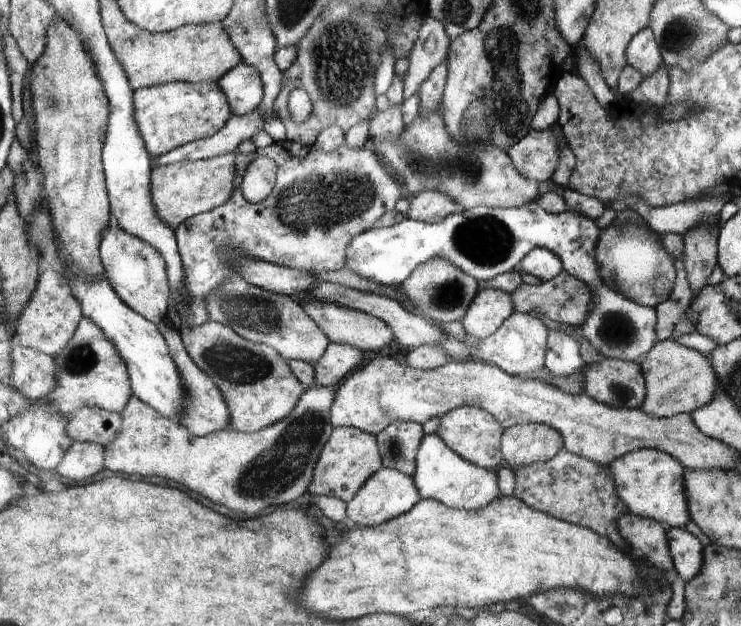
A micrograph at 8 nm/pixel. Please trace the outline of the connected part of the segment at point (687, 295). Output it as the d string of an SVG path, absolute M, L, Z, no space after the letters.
M683 254L674 258L675 286L669 301L665 301L655 310L657 311L656 342L671 339L674 326L686 314L692 305L694 292L688 282L684 266Z

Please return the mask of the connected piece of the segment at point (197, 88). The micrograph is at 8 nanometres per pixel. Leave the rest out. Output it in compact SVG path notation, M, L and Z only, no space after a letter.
M174 81L134 91L138 130L150 155L162 156L192 141L213 137L232 115L232 107L220 82L192 84Z

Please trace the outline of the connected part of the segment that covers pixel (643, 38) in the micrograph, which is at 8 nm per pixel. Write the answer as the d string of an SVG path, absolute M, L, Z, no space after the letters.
M649 27L643 29L630 44L628 64L636 68L643 78L653 76L664 65L656 36Z

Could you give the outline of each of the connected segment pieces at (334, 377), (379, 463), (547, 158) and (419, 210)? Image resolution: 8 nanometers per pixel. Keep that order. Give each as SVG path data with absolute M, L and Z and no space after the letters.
M339 343L330 344L321 361L313 366L317 386L333 387L342 382L348 374L352 375L352 372L356 371L362 355L356 347Z
M353 427L334 428L313 471L313 481L308 492L312 496L331 496L345 503L352 500L362 486L384 466L377 439L365 431Z
M532 128L507 154L516 170L526 179L533 179L538 185L550 180L558 163L553 129L536 131Z
M425 191L416 197L410 197L410 208L404 218L423 222L439 222L451 213L463 212L463 209L440 191Z

